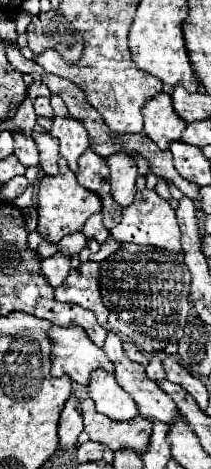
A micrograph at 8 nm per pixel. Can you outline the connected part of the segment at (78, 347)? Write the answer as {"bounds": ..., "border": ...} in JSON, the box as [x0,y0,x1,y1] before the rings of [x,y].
{"bounds":[52,327,114,385],"border":[[[52,327],[52,375],[66,373],[74,383],[88,385],[90,373],[104,369],[114,373],[114,365],[100,347],[96,347],[82,327]]]}

